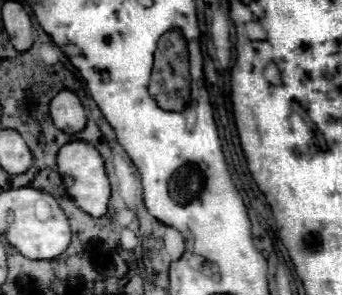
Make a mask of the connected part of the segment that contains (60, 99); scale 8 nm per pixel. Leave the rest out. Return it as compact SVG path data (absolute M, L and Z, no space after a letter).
M60 91L50 103L54 125L66 135L80 133L86 127L86 113L80 99L72 91Z

